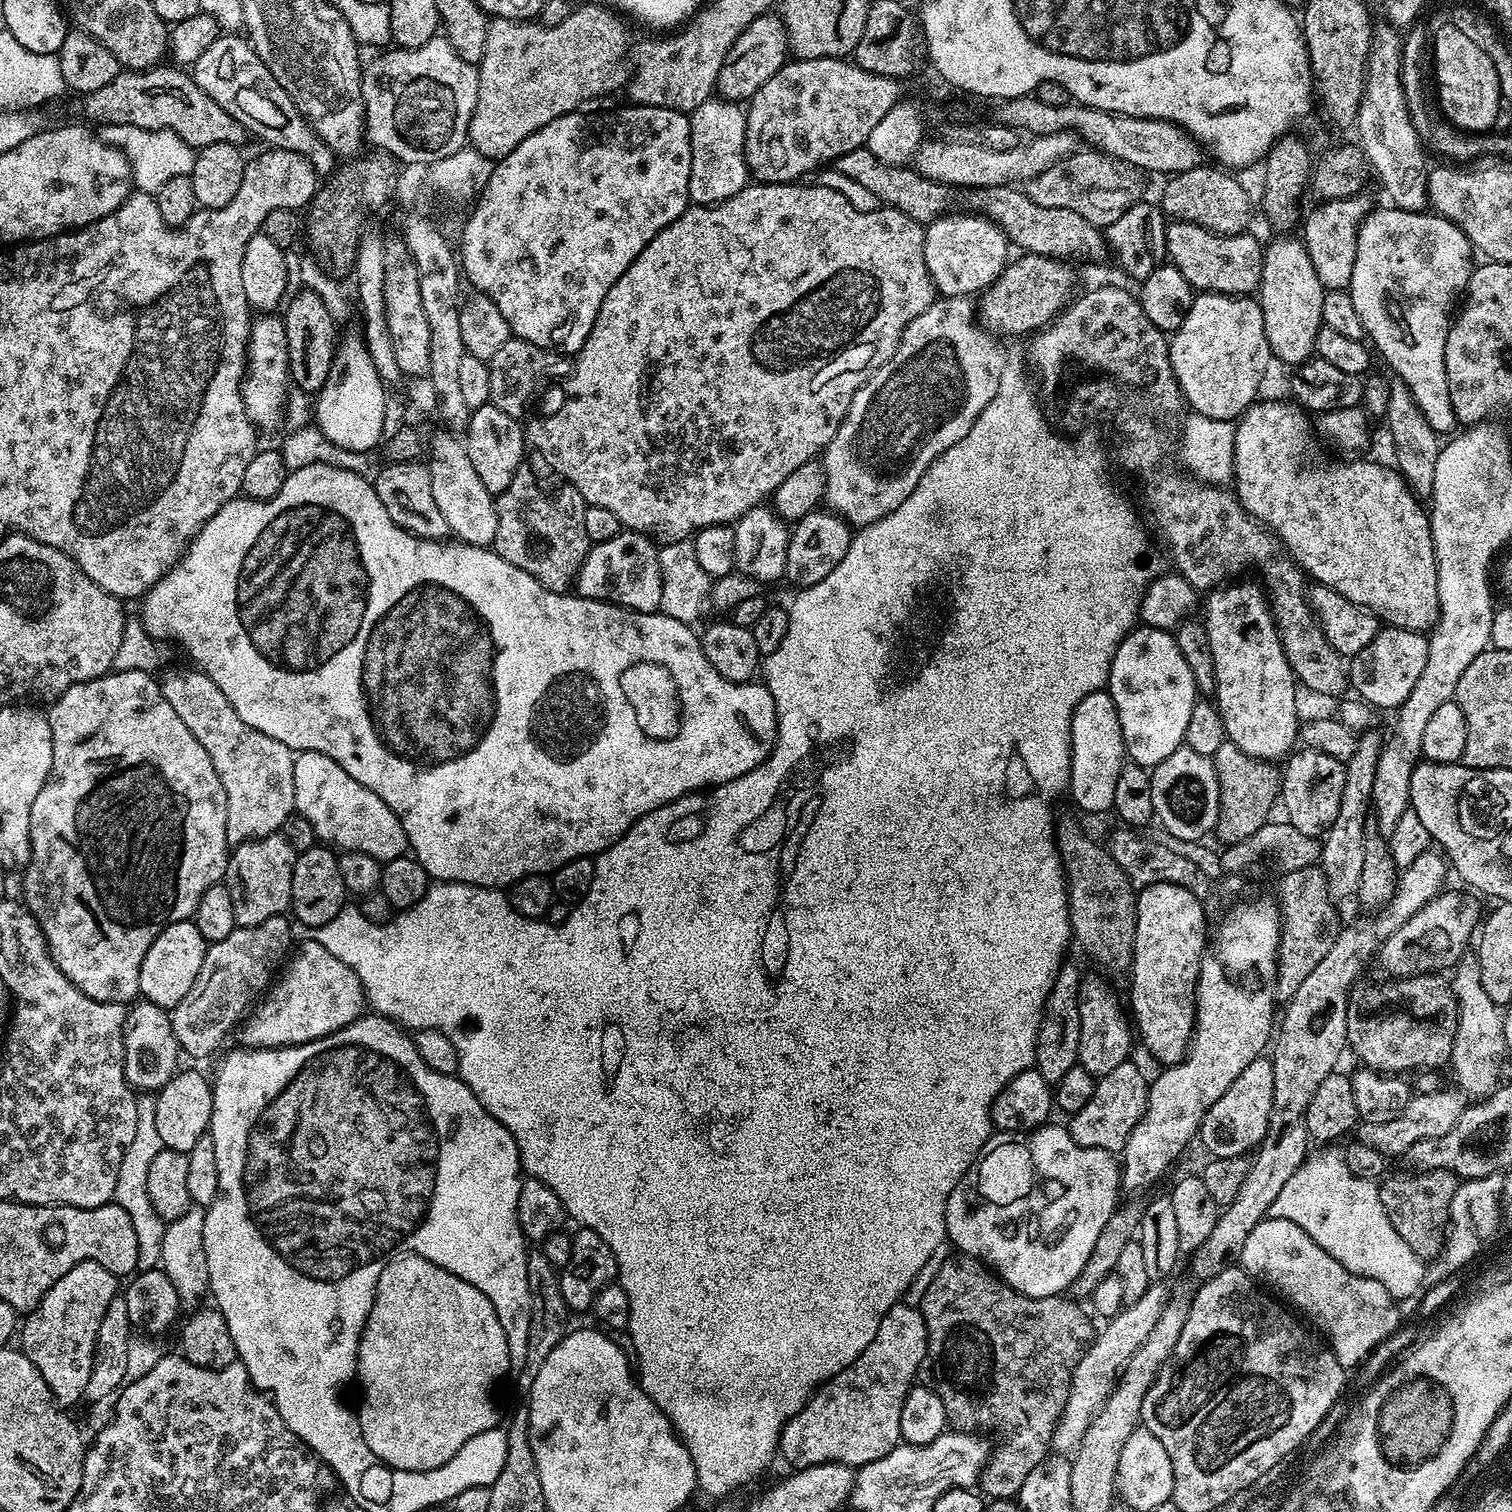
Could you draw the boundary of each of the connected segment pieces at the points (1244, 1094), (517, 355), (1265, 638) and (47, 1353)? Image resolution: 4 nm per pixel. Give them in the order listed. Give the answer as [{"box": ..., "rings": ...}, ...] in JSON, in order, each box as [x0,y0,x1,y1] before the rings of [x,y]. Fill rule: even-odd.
[{"box":[1198,1058,1274,1157],"rings":[[[1261,1058],[1250,1062],[1250,1066],[1246,1066],[1238,1078],[1234,1078],[1230,1090],[1226,1090],[1226,1094],[1222,1094],[1222,1098],[1210,1106],[1200,1124],[1198,1140],[1212,1151],[1213,1157],[1251,1153],[1264,1140],[1273,1098],[1274,1070],[1271,1059]]]},{"box":[488,338,574,418],"rings":[[[509,338],[502,342],[498,354],[488,361],[490,370],[490,398],[488,403],[498,406],[502,414],[520,418],[528,408],[528,403],[535,398],[536,392],[543,390],[547,384],[552,384],[556,379],[567,378],[573,375],[574,364],[565,353],[559,350],[549,350],[538,346],[534,342],[526,342]]]},{"box":[1202,580,1298,762],"rings":[[[1243,580],[1225,583],[1207,593],[1208,606],[1204,610],[1202,620],[1208,630],[1210,650],[1214,654],[1214,705],[1225,724],[1227,739],[1232,740],[1234,746],[1238,746],[1238,750],[1246,750],[1246,754],[1259,760],[1276,762],[1279,761],[1279,756],[1287,757],[1298,744],[1298,681],[1292,675],[1292,667],[1288,664],[1284,648],[1280,644],[1280,632],[1276,628],[1276,619],[1272,617],[1269,597],[1259,587],[1256,589],[1250,581]]]},{"box":[20,1260,118,1405],"rings":[[[83,1260],[81,1264],[75,1264],[65,1276],[58,1278],[54,1286],[50,1286],[50,1290],[40,1299],[40,1305],[33,1308],[25,1319],[29,1320],[25,1322],[24,1333],[20,1336],[21,1342],[24,1343],[22,1351],[30,1358],[38,1374],[42,1374],[46,1386],[61,1405],[81,1403],[86,1382],[90,1382],[92,1368],[96,1365],[98,1326],[102,1322],[102,1314],[106,1314],[110,1302],[118,1295],[116,1284],[118,1277],[106,1270],[106,1266],[93,1260]]]}]

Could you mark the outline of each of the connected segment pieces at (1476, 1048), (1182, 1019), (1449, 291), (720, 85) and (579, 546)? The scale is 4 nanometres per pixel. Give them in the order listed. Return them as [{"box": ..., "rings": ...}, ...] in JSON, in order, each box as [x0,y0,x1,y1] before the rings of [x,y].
[{"box":[1450,955,1505,1076],"rings":[[[1475,955],[1460,956],[1452,973],[1454,974],[1450,976],[1450,987],[1456,998],[1456,1033],[1450,1057],[1451,1075],[1492,1076],[1498,1072],[1496,1059],[1500,1052],[1505,1051],[1501,1005],[1493,1002],[1486,990],[1482,990],[1480,965],[1476,963]]]},{"box":[1130,884,1205,1066],"rings":[[[1154,884],[1143,889],[1136,897],[1136,941],[1132,944],[1132,966],[1130,977],[1132,976],[1132,1008],[1134,1013],[1134,1028],[1138,1033],[1138,1040],[1144,1043],[1144,1048],[1156,1060],[1161,1060],[1161,1065],[1171,1066],[1183,1061],[1192,1042],[1192,1033],[1194,1031],[1194,1011],[1196,1000],[1194,997],[1194,982],[1200,979],[1200,963],[1204,961],[1205,951],[1200,951],[1200,908],[1202,901],[1198,897],[1192,896],[1192,892],[1184,889],[1180,885],[1174,884]]]},{"box":[1350,206,1474,434],"rings":[[[1395,206],[1387,207],[1377,212],[1369,211],[1356,230],[1356,257],[1350,285],[1354,310],[1358,310],[1358,318],[1362,318],[1367,339],[1374,348],[1376,343],[1375,351],[1384,355],[1385,362],[1412,392],[1417,406],[1433,430],[1437,434],[1451,433],[1457,423],[1448,393],[1444,351],[1448,330],[1454,319],[1452,303],[1459,292],[1461,295],[1467,289],[1468,277],[1472,275],[1474,267],[1474,249],[1460,226],[1450,223],[1445,216],[1404,212]]]},{"box":[715,14,788,102],"rings":[[[774,14],[759,16],[736,39],[734,46],[726,54],[718,70],[715,91],[723,99],[733,102],[747,102],[762,85],[787,63],[788,37],[784,31],[783,21]]]},{"box":[494,466,590,593],"rings":[[[522,466],[514,474],[510,486],[502,490],[495,497],[496,517],[498,518],[498,530],[494,541],[494,550],[506,562],[526,570],[543,588],[549,588],[551,592],[567,593],[573,587],[576,575],[580,572],[582,562],[586,558],[590,541],[586,530],[580,525],[575,515],[567,516],[546,493],[540,489],[534,473],[528,466]]]}]

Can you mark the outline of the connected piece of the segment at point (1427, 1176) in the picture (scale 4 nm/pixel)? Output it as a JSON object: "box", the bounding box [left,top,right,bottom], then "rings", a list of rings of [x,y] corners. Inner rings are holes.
{"box":[1380,1168,1458,1262],"rings":[[[1441,1168],[1429,1172],[1420,1170],[1408,1175],[1412,1176],[1396,1176],[1385,1184],[1381,1183],[1380,1201],[1386,1210],[1386,1218],[1390,1218],[1390,1226],[1398,1230],[1402,1242],[1406,1242],[1406,1246],[1410,1246],[1420,1260],[1431,1262],[1446,1248],[1451,1200],[1456,1192],[1458,1177],[1456,1173]]]}

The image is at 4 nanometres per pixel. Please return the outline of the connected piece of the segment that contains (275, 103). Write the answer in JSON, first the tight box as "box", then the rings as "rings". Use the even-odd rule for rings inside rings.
{"box":[192,34,319,156],"rings":[[[238,34],[220,35],[193,64],[192,77],[247,133],[256,134],[267,145],[307,156],[319,150],[311,124],[286,94],[286,90],[282,90],[269,68],[258,58],[251,41],[245,37]]]}

